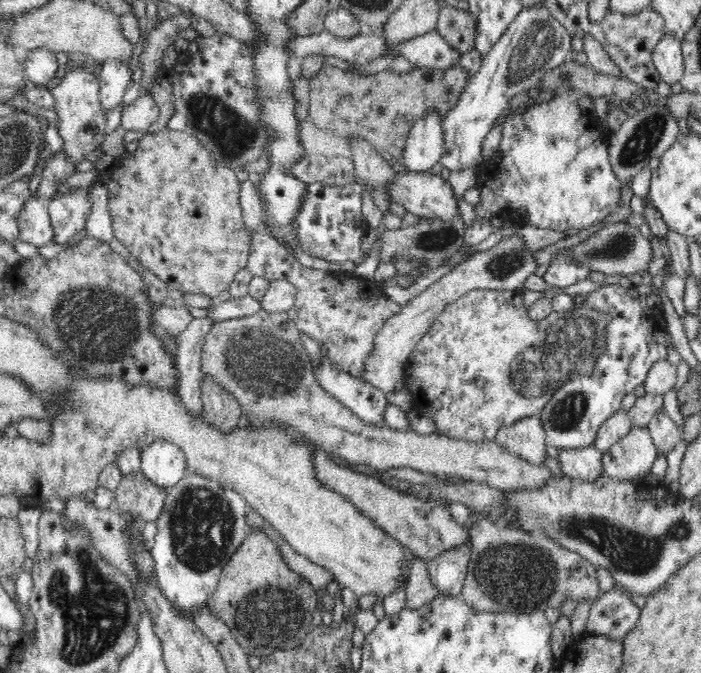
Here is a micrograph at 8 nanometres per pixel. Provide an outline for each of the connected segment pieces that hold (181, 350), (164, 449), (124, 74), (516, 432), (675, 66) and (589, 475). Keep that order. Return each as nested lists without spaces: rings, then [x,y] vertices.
[[[209,316],[193,318],[179,334],[176,344],[176,368],[179,371],[180,399],[188,413],[203,413],[201,378],[201,357],[204,338],[210,332],[213,322]]]
[[[154,441],[144,447],[140,470],[150,482],[166,490],[188,474],[182,449],[168,441]]]
[[[108,58],[100,62],[102,69],[98,74],[99,95],[103,112],[116,108],[122,104],[126,86],[130,82],[132,71],[128,62],[123,62],[123,58]]]
[[[540,416],[527,417],[502,427],[494,440],[526,462],[540,466],[546,458],[545,431]]]
[[[663,34],[654,46],[652,60],[664,82],[674,84],[683,75],[683,54],[681,41],[674,34]]]
[[[594,445],[574,450],[559,450],[557,460],[564,475],[578,481],[595,482],[603,474],[603,452]]]

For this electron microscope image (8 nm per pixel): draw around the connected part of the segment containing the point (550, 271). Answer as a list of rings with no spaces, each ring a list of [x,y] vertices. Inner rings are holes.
[[[560,252],[550,268],[547,268],[543,279],[547,284],[548,288],[566,288],[566,286],[572,286],[580,280],[587,278],[590,273],[587,266],[583,266],[583,263],[572,262],[564,252]]]

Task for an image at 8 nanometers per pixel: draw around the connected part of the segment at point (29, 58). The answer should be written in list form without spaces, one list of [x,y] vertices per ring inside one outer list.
[[[48,49],[29,50],[23,65],[29,85],[48,88],[58,68],[56,53]]]

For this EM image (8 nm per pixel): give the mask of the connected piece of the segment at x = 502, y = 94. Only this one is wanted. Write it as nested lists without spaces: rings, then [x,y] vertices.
[[[523,8],[492,46],[492,50],[482,56],[480,68],[470,78],[466,92],[462,92],[452,110],[443,118],[444,155],[440,159],[443,166],[450,171],[460,172],[482,164],[482,142],[492,130],[496,118],[507,113],[508,104],[515,94],[536,87],[548,70],[571,57],[570,41],[570,33],[552,17],[551,10]]]

